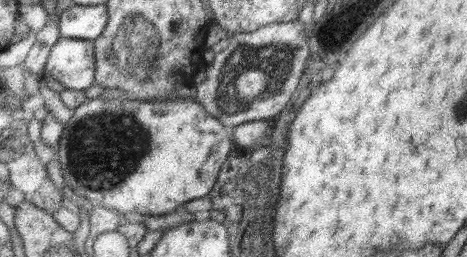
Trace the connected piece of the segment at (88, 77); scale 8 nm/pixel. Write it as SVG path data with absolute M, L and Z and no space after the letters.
M59 38L49 54L46 74L67 89L83 91L96 81L94 42L84 39Z

